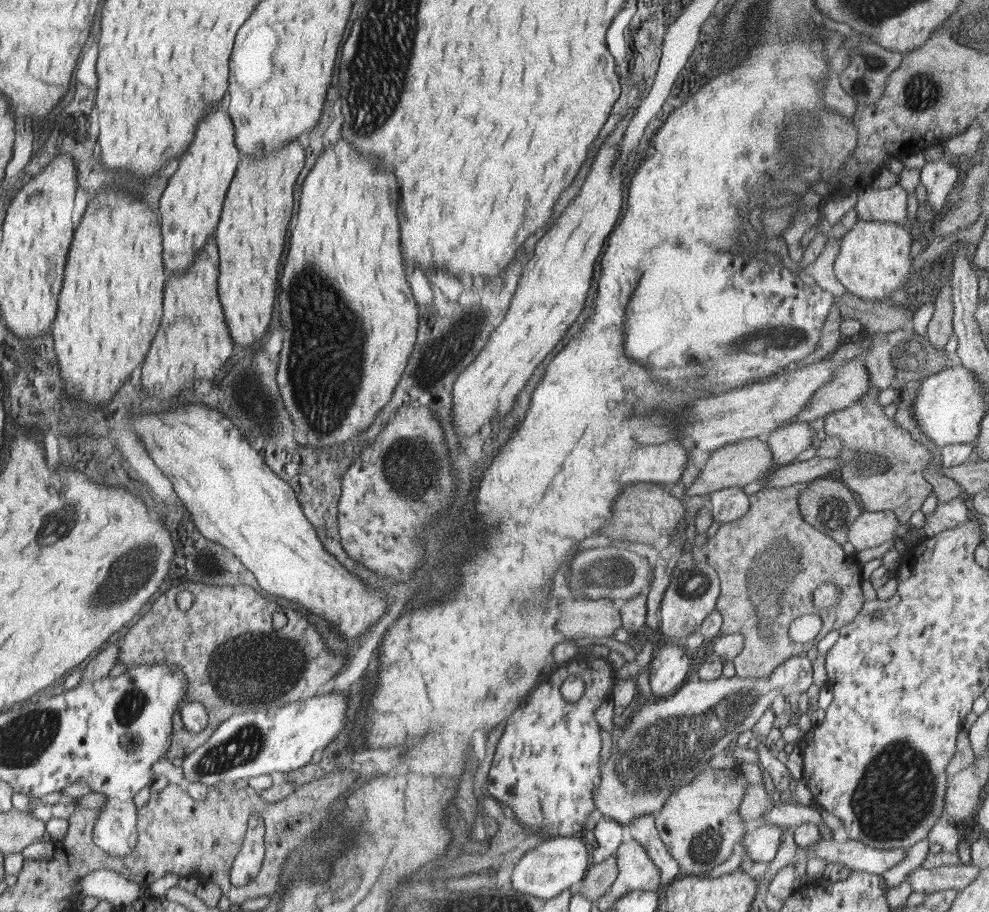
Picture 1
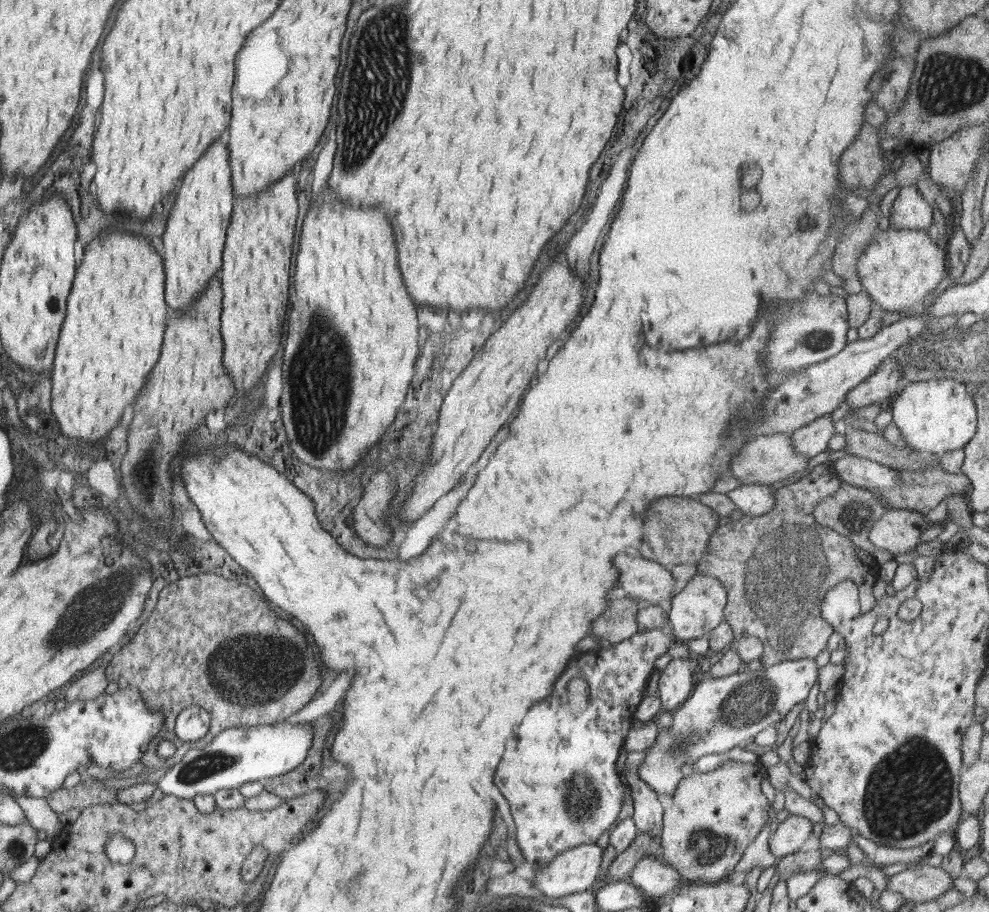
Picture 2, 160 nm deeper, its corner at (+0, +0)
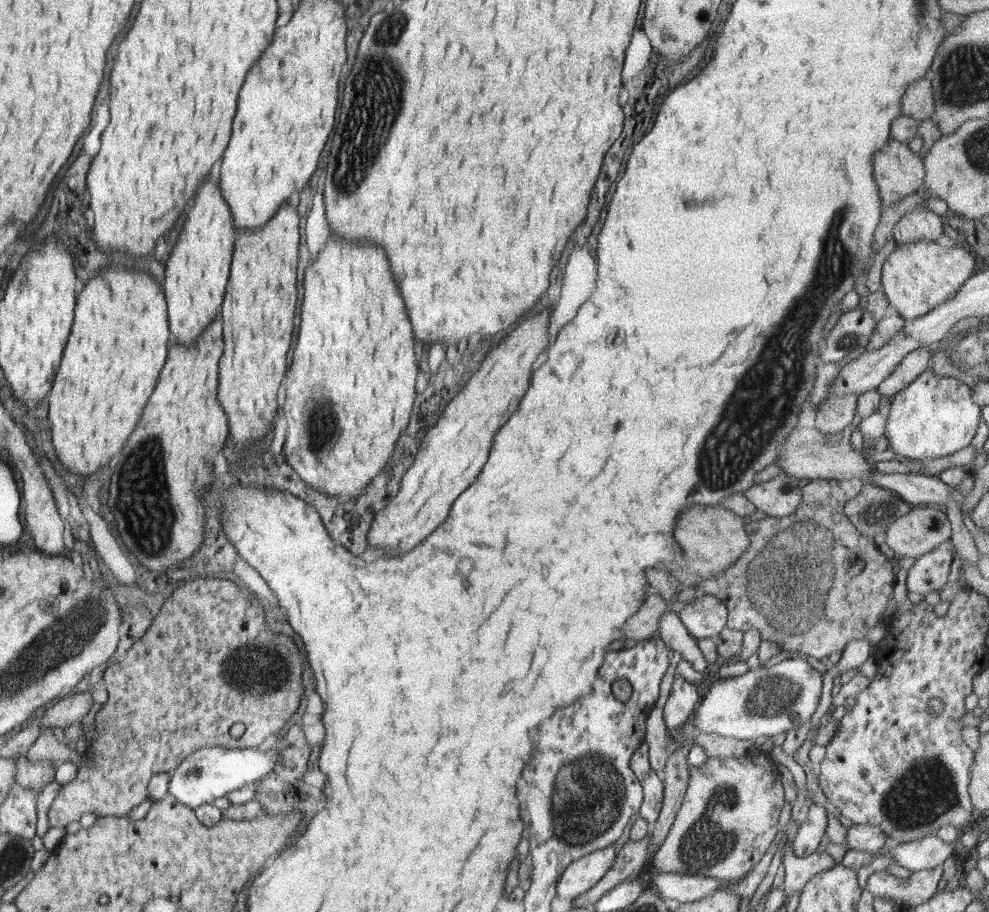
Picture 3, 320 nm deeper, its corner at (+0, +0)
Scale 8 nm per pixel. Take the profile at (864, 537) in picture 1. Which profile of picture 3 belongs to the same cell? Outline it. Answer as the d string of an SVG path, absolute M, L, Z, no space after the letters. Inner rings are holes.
M925 507L911 509L909 514L894 519L886 532L886 542L896 555L904 555L918 558L935 548L938 548L944 541L950 540L952 526L946 516L945 510L941 507Z

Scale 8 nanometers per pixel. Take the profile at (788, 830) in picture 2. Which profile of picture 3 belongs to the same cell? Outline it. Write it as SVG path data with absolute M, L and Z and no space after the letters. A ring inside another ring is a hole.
M811 804L807 818L798 824L798 832L792 842L796 856L804 857L817 851L819 844L826 839L828 815L822 805Z

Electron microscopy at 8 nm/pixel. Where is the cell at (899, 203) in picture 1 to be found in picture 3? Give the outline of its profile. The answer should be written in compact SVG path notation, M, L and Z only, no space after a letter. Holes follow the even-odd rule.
M919 206L897 223L893 233L897 244L923 240L937 242L944 234L944 228L940 215L927 206Z

